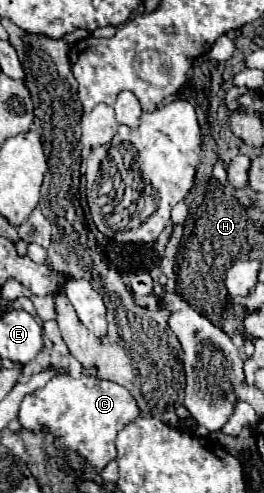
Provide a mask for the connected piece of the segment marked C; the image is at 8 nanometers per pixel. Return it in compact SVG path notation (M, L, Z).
M72 376L56 378L62 378L62 382L52 384L52 388L40 388L22 400L18 414L20 424L34 434L42 430L50 432L58 452L82 456L96 472L102 472L106 464L116 458L116 434L140 416L140 408L126 388L110 380L94 376L82 376L78 380Z

